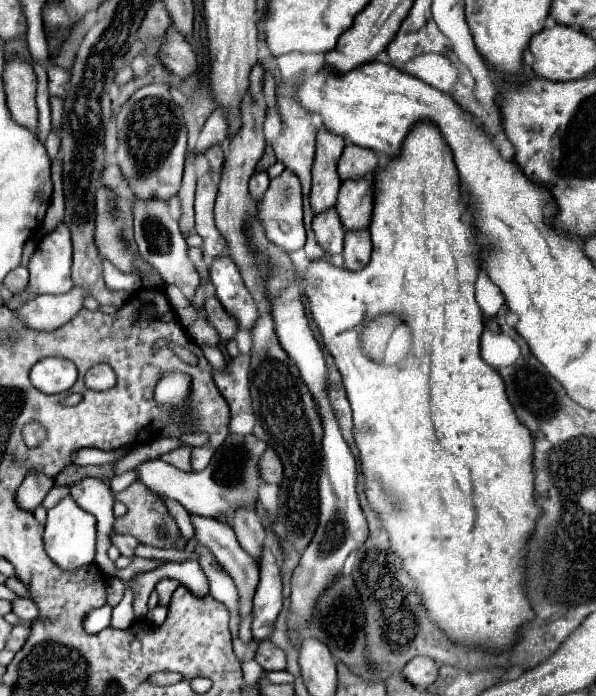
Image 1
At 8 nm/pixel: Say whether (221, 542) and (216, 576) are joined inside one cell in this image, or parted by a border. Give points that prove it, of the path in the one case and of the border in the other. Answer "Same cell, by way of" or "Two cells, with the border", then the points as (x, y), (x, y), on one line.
Two cells, with the border (195, 552), (196, 545), (207, 547), (214, 554), (217, 562), (233, 579), (239, 593), (238, 615), (240, 616), (240, 622)

